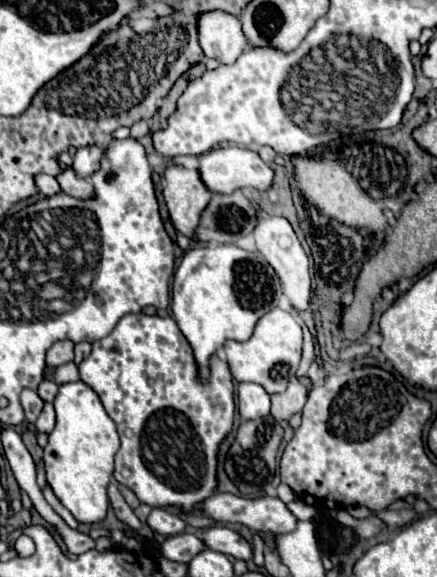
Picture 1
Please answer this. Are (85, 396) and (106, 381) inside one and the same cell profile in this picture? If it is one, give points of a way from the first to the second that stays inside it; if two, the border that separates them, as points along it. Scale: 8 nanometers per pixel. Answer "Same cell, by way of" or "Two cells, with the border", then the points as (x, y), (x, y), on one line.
Two cells, with the border (80, 379), (97, 392), (107, 414), (117, 425), (120, 436), (120, 448), (114, 457), (114, 471)

